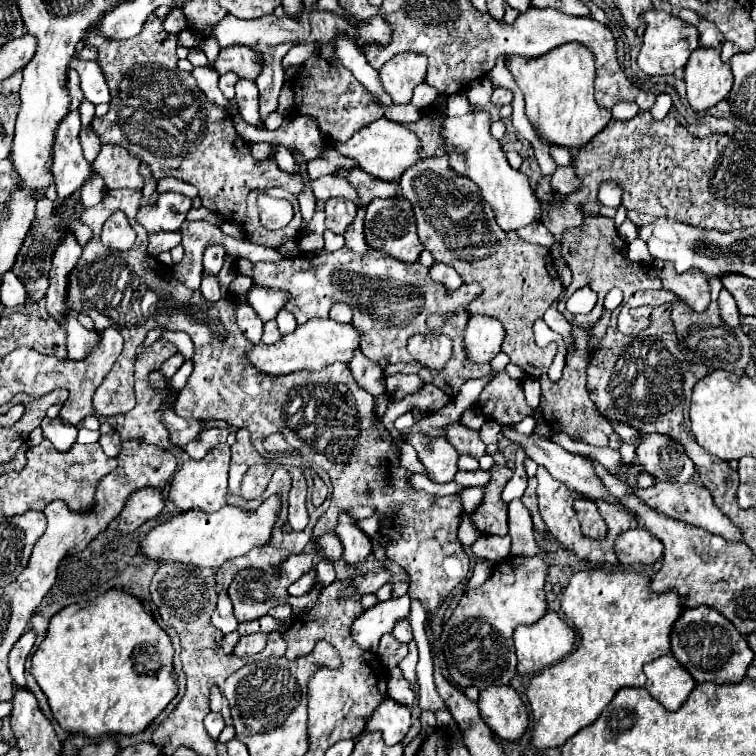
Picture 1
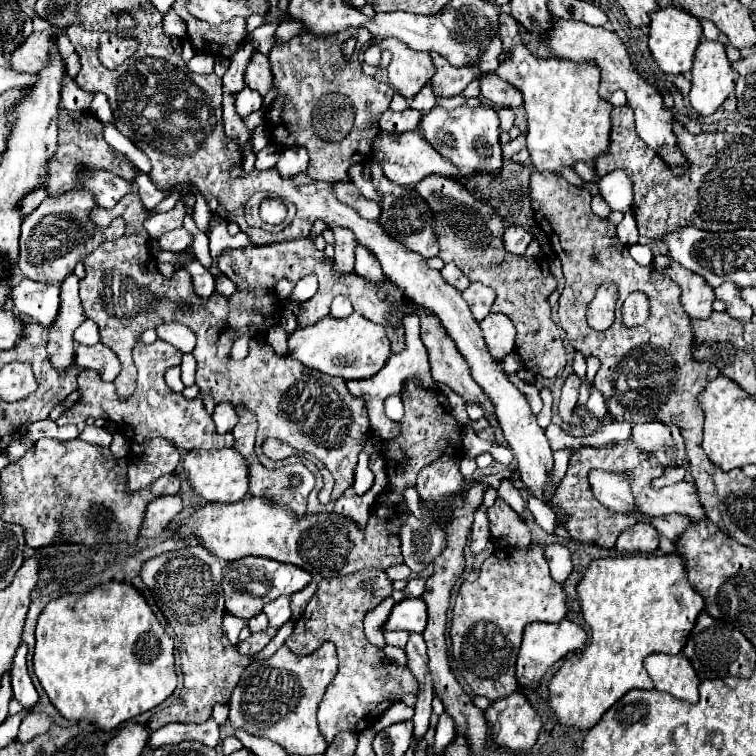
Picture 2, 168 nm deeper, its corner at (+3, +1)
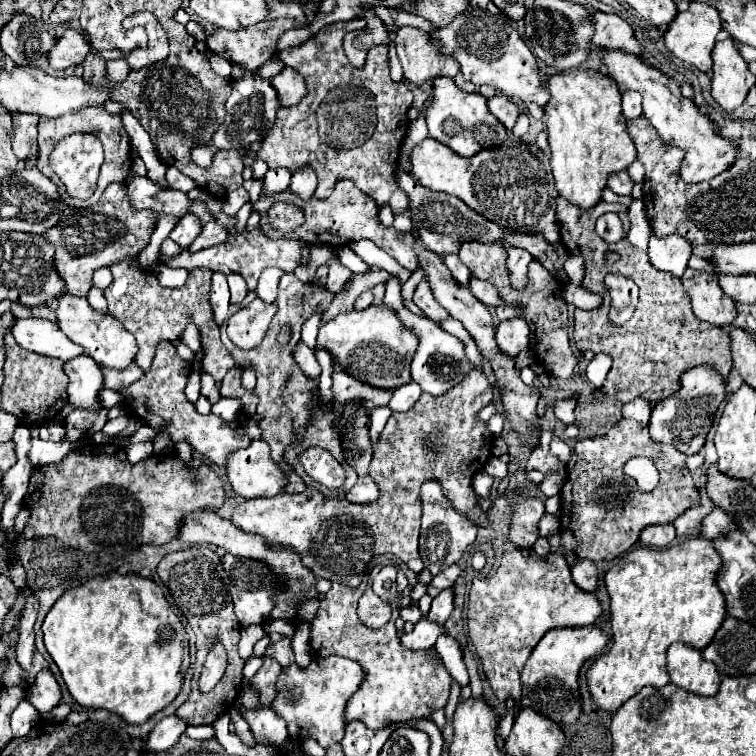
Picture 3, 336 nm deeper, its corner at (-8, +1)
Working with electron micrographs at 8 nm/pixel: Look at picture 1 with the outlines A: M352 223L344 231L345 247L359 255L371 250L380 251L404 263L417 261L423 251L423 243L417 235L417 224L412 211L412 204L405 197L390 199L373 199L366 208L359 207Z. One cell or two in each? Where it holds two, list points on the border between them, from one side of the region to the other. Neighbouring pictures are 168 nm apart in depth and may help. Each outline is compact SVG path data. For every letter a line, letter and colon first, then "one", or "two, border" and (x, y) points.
A: two, border (365, 208), (362, 234), (364, 241), (371, 249)

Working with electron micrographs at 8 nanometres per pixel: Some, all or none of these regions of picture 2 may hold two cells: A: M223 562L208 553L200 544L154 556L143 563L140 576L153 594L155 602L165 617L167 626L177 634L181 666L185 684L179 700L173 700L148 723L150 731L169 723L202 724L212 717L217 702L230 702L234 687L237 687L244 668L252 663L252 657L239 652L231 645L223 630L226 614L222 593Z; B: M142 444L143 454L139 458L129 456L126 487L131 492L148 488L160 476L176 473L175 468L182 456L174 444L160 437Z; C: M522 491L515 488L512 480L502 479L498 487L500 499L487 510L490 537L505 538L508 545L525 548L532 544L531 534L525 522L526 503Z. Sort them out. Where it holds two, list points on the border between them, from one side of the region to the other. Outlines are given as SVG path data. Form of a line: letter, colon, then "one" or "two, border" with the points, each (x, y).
A: one
B: one
C: two, border (500, 499), (502, 498), (523, 517)

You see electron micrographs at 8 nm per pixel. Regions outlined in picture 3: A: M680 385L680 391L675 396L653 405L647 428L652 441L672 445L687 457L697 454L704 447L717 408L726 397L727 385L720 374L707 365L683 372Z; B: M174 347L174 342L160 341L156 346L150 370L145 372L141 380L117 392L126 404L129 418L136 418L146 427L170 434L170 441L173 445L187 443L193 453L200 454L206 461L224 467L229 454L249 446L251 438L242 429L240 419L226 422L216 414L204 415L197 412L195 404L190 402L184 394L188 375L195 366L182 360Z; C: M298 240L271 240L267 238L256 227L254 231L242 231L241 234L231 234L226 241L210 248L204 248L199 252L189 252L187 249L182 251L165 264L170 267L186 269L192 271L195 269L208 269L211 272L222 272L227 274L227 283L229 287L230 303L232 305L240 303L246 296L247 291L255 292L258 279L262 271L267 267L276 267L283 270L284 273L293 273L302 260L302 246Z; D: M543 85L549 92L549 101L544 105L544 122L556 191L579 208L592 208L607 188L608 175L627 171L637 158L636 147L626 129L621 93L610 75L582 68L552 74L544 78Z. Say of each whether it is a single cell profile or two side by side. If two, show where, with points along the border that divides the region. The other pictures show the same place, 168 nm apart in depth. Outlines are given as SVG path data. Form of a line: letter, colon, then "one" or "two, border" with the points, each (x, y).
A: one
B: one
C: two, border (227, 274), (230, 272), (239, 273), (244, 280), (247, 290)
D: one

